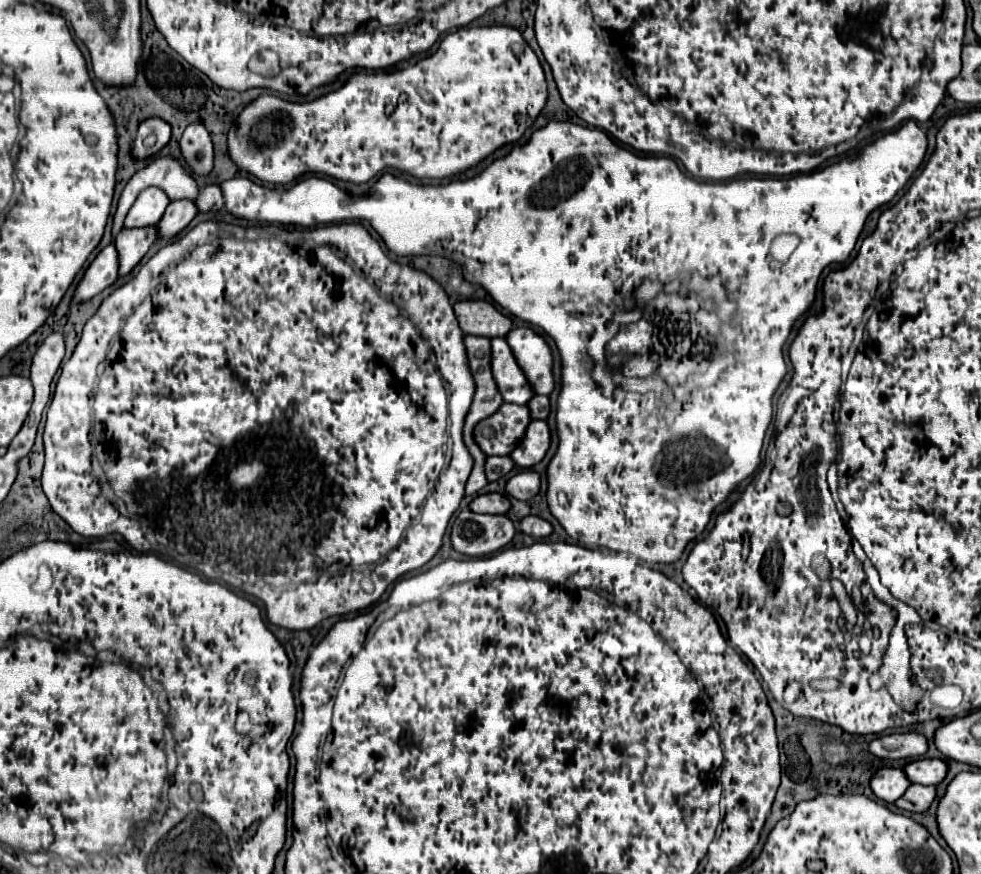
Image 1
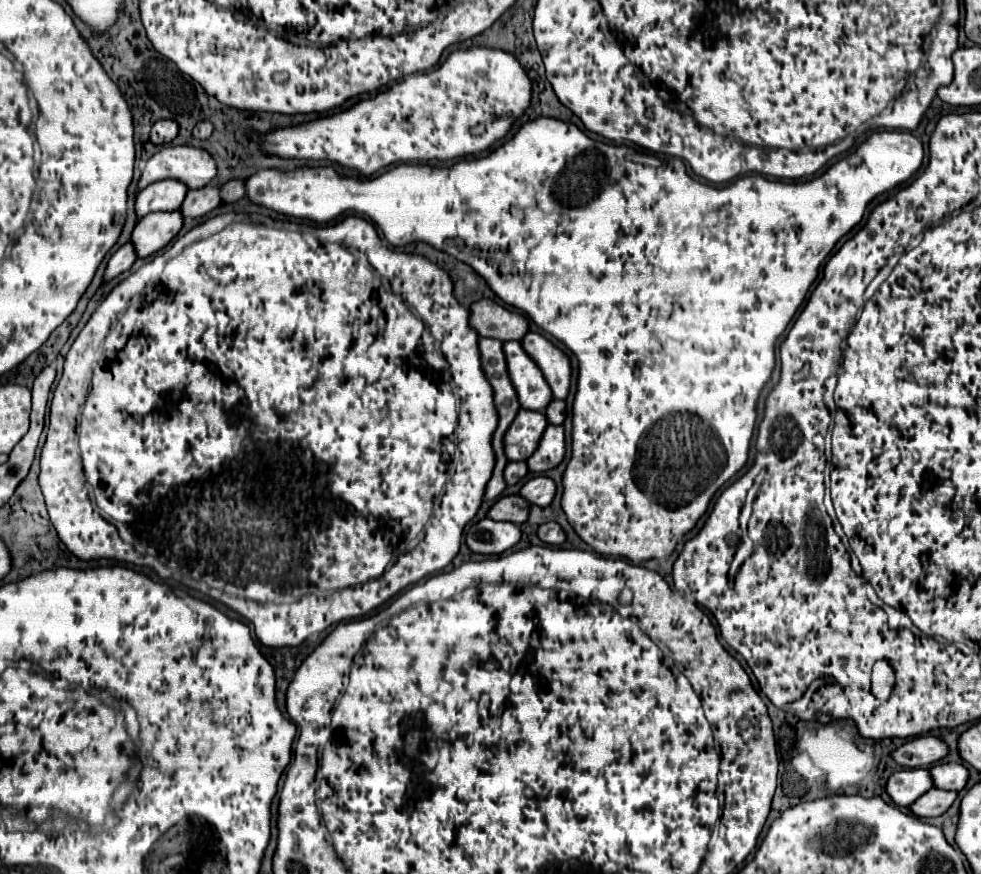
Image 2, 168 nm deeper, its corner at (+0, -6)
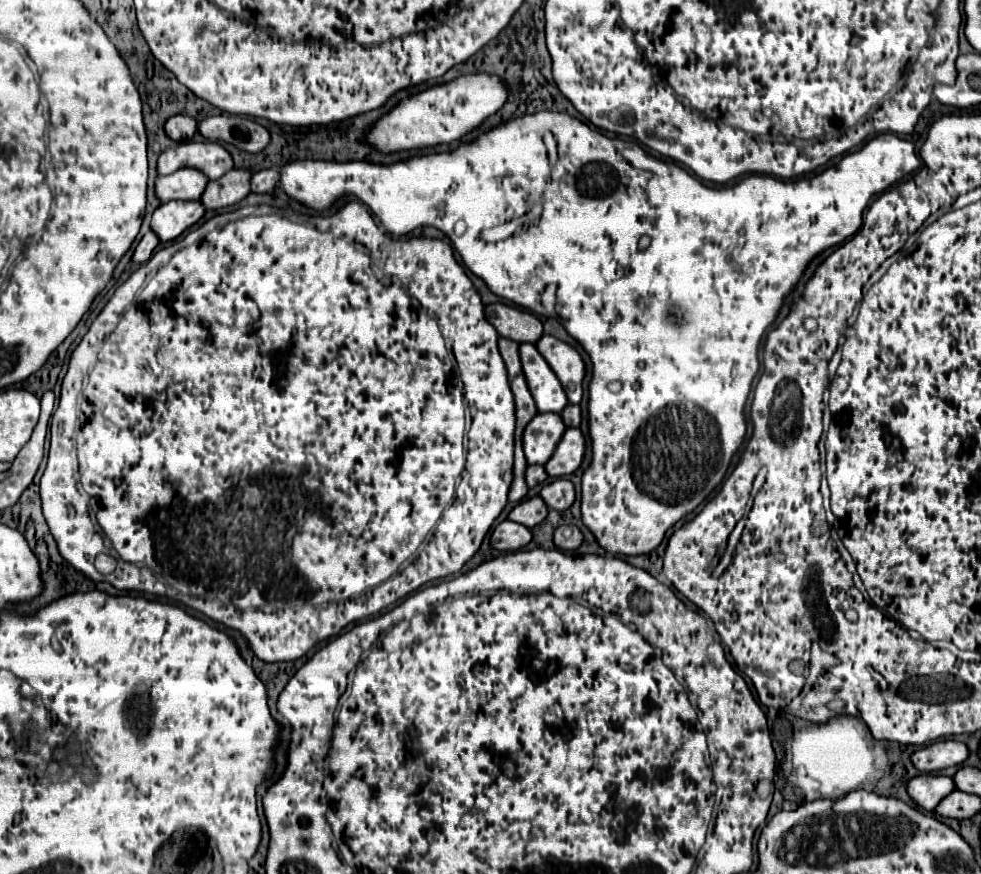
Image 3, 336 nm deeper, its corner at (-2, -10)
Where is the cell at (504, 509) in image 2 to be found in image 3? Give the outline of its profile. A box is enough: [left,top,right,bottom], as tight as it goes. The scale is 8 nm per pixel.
[509,497,549,529]

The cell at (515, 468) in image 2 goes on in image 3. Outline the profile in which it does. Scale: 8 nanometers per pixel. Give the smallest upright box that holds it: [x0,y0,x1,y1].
[525,465,547,487]

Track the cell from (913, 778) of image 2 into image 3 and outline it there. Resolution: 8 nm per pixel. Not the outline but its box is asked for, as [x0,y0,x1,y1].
[907,775,955,811]

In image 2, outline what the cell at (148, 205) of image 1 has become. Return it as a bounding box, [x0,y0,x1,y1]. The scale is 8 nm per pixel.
[135,179,187,219]

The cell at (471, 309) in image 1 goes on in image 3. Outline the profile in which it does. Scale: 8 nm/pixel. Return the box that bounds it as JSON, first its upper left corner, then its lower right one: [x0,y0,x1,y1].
[485,303,543,343]

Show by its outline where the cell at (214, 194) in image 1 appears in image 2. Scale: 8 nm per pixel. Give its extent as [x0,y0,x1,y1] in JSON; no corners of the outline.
[221,181,243,203]

